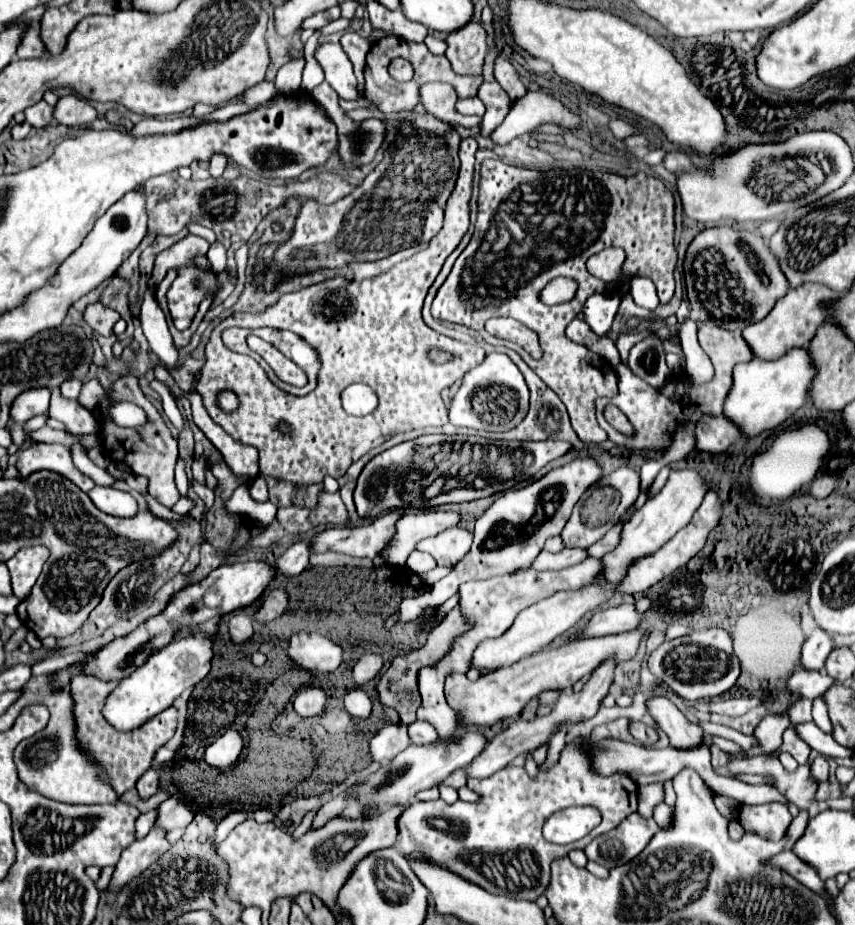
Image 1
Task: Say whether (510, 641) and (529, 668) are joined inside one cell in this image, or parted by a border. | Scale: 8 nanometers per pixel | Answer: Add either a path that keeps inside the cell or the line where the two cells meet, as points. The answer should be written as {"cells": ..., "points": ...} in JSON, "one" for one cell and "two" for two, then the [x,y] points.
{"cells":"two","points":[[492,671],[509,667],[511,664],[516,664],[519,660],[544,651],[546,647],[553,645]]}

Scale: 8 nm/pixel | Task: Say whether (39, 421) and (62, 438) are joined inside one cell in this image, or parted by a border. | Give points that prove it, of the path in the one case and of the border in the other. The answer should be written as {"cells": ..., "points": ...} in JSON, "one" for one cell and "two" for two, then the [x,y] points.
{"cells":"two","points":[[31,443],[31,432],[35,432],[35,430],[39,430],[45,426]]}

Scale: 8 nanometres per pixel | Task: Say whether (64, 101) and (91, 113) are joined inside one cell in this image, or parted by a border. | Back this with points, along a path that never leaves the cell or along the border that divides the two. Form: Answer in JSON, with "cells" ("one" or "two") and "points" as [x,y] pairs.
{"cells":"one","points":[[77,114]]}

